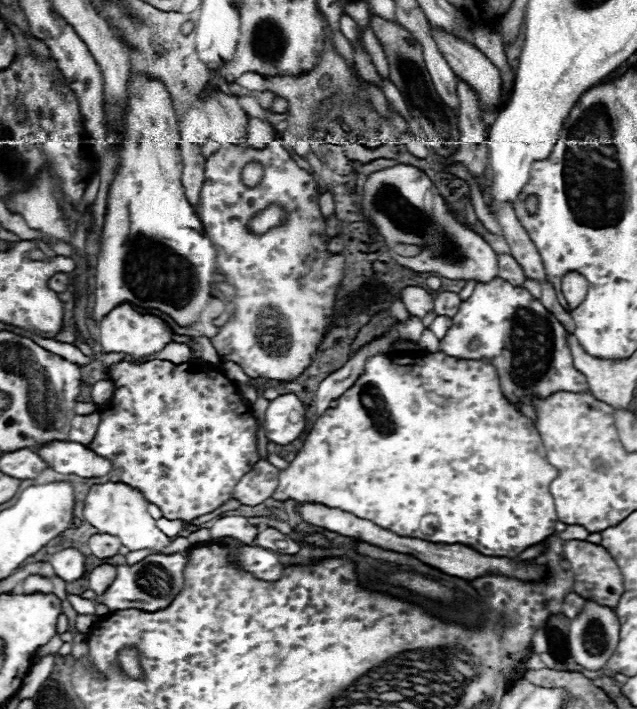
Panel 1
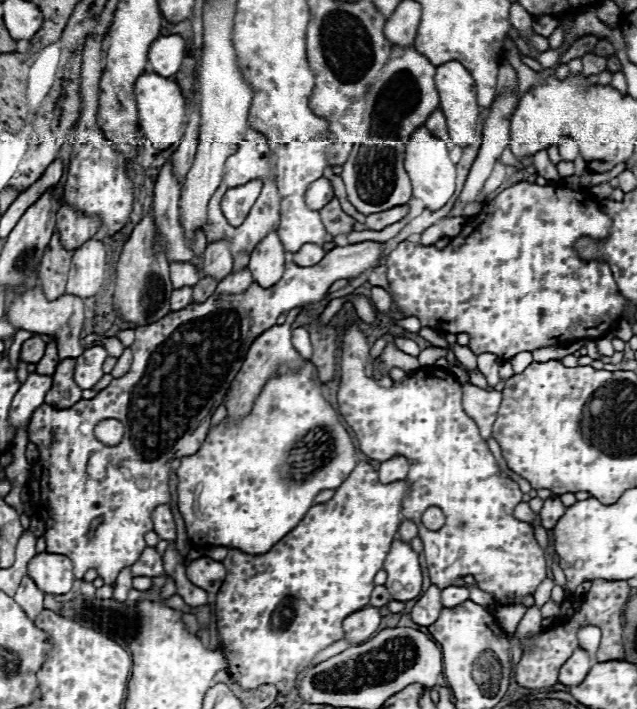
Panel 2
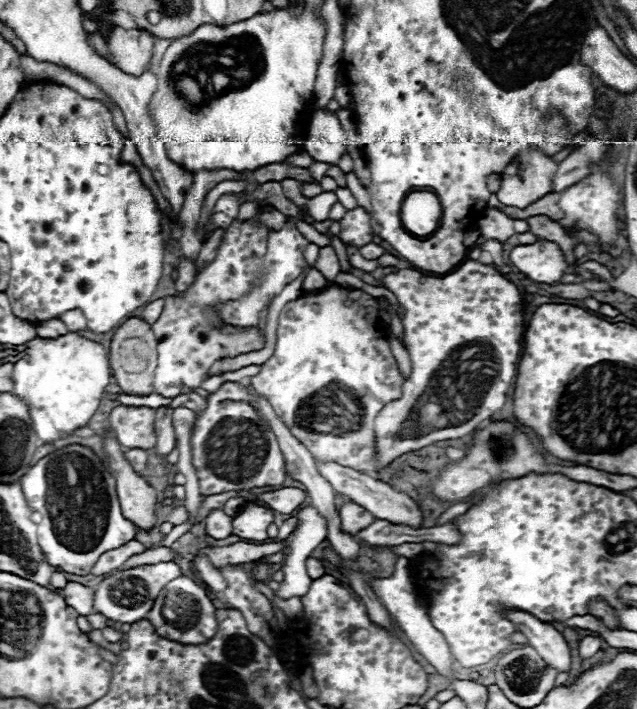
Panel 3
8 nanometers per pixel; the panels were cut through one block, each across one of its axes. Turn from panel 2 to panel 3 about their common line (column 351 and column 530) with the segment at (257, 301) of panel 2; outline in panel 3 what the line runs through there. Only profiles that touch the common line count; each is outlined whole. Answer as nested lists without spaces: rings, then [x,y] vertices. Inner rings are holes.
[[[540,240],[536,244],[516,246],[510,252],[510,262],[530,280],[540,284],[558,282],[568,268],[560,248],[554,242]]]

